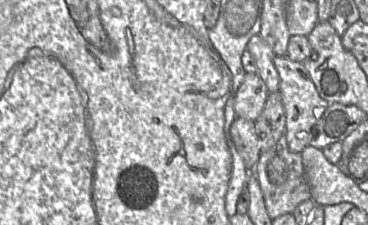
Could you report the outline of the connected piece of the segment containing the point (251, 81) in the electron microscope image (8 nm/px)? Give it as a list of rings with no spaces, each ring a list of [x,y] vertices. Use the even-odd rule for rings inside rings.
[[[246,73],[234,96],[236,117],[255,122],[264,109],[268,94],[267,86],[257,73]]]

